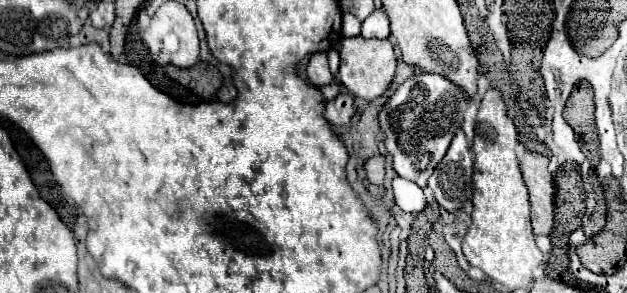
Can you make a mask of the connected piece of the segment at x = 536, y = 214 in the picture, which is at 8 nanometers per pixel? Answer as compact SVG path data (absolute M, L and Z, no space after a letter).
M527 152L521 158L521 172L531 198L531 218L547 218L547 222L537 222L537 230L539 234L549 236L553 230L555 186L553 186L553 176L547 170L547 164L549 164L549 158L537 152Z

